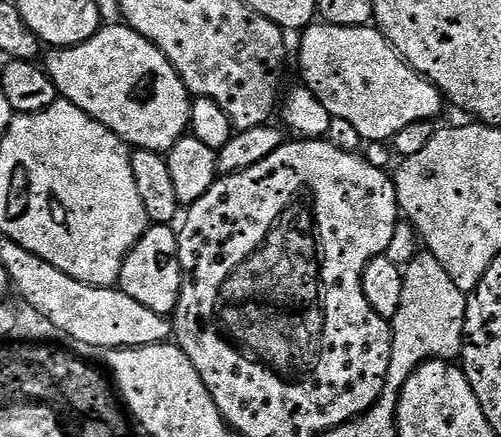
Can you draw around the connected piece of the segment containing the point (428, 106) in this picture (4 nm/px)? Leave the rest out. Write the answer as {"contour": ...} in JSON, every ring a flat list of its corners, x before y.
{"contour":[[313,23,299,34,300,37,300,77,303,88,309,89,315,97,322,103,322,107,326,107,326,111,337,122,345,121,346,124,352,125,352,129,360,137,365,137,365,142,391,142,398,131,402,131,402,127,410,127,410,123,415,121,432,121,440,113,440,108,445,108,446,102,439,89,432,84,428,78,420,73,415,73,408,62,396,52,396,48,392,46,384,34,375,27,368,25,330,25,327,23]]}

